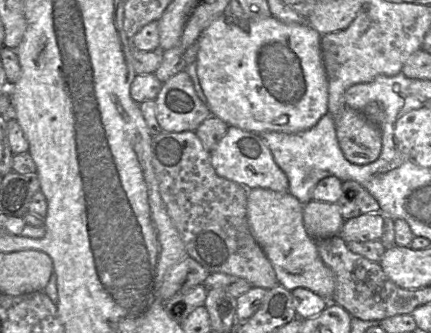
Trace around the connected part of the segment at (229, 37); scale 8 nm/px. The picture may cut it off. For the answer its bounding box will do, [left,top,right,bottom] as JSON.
[195,16,328,134]

